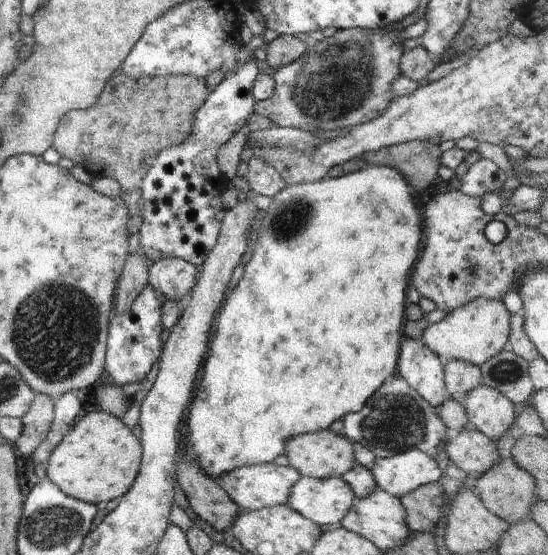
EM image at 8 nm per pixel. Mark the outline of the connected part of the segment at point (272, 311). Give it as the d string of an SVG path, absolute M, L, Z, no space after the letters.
M370 165L362 171L346 173L342 177L324 177L320 181L287 185L270 199L270 205L260 217L260 231L256 237L256 249L244 267L244 273L236 287L228 292L226 305L218 315L216 334L204 365L204 374L186 411L188 445L197 453L198 465L202 471L215 480L220 475L230 473L243 465L273 463L278 456L286 454L286 443L305 433L328 430L332 423L341 420L346 413L360 411L371 395L384 382L397 374L400 353L402 323L404 323L404 301L406 285L414 261L418 259L418 249L422 243L422 221L414 204L413 189L404 175L392 167Z

